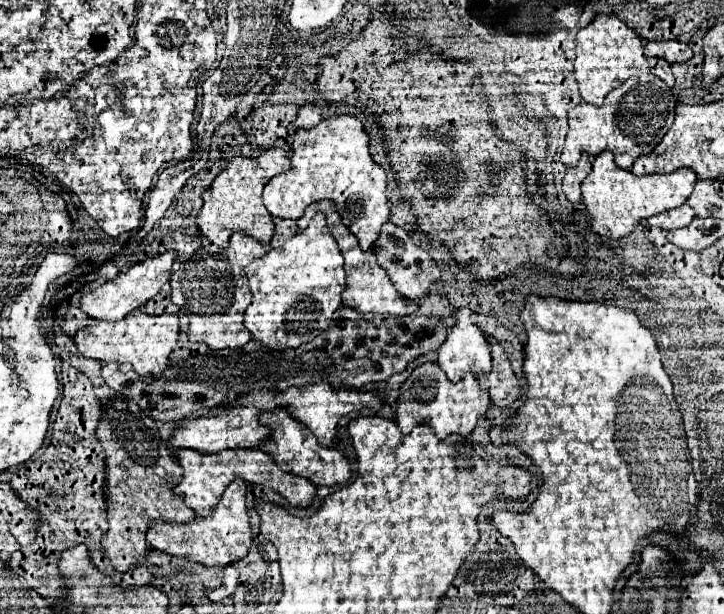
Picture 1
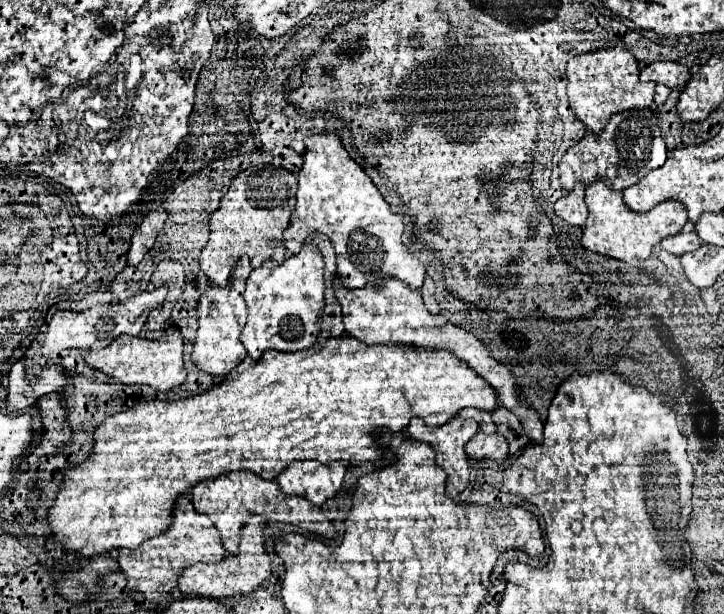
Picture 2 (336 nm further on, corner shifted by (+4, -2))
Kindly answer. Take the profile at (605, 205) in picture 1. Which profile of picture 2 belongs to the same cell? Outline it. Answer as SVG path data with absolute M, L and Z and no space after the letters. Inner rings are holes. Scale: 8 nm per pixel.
M591 183L585 189L585 203L589 207L589 217L583 225L583 237L581 245L585 249L591 249L595 253L621 259L627 265L639 265L643 259L647 259L653 251L653 247L669 235L675 235L683 229L687 223L685 205L667 199L665 203L657 203L649 213L637 213L629 211L629 207L623 201L621 191L613 191L605 187L605 183Z

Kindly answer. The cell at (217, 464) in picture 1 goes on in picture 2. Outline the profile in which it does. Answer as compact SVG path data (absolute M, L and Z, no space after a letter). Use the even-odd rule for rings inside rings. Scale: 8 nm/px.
M231 471L225 475L217 475L211 481L201 481L191 489L191 501L195 505L197 513L207 513L213 525L221 533L221 543L229 553L237 553L239 545L239 529L243 523L247 523L249 515L259 513L267 515L269 521L283 521L293 523L305 531L323 535L323 537L335 537L335 527L331 521L325 519L319 507L309 503L305 497L297 495L285 495L277 481L263 481L259 475L253 475L253 471Z

